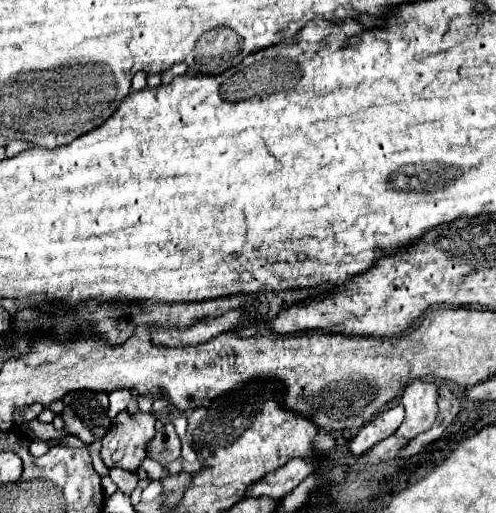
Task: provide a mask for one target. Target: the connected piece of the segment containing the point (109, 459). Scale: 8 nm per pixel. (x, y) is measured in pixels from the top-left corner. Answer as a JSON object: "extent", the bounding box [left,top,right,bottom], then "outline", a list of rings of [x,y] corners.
{"extent":[100,412,154,472],"outline":[[[122,412],[114,420],[114,426],[102,438],[100,458],[108,468],[122,468],[136,472],[146,458],[146,444],[154,438],[154,414],[128,414]]]}

